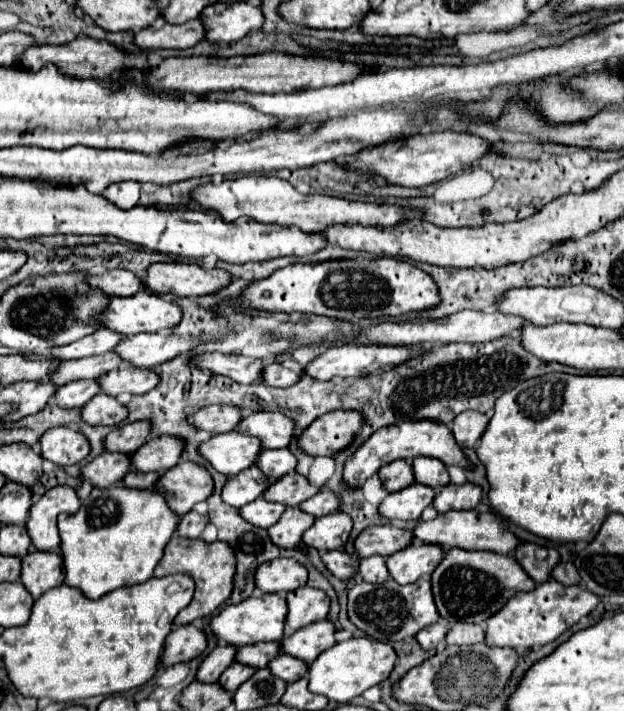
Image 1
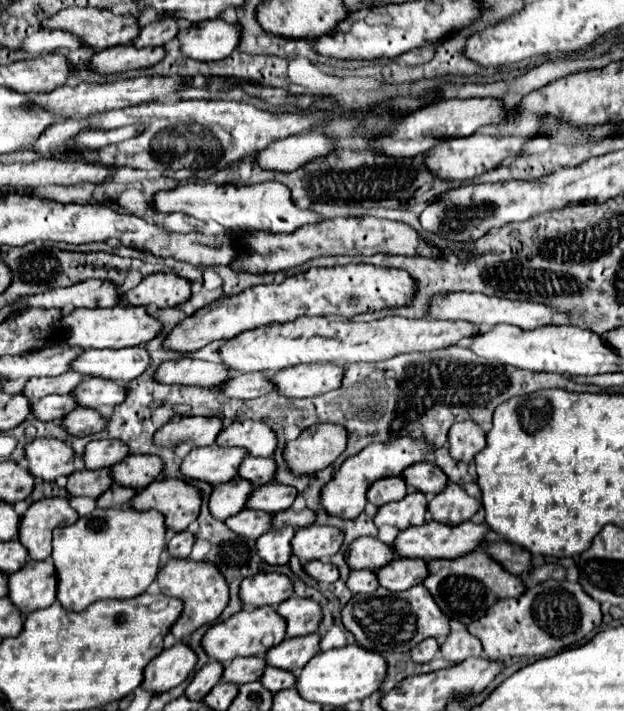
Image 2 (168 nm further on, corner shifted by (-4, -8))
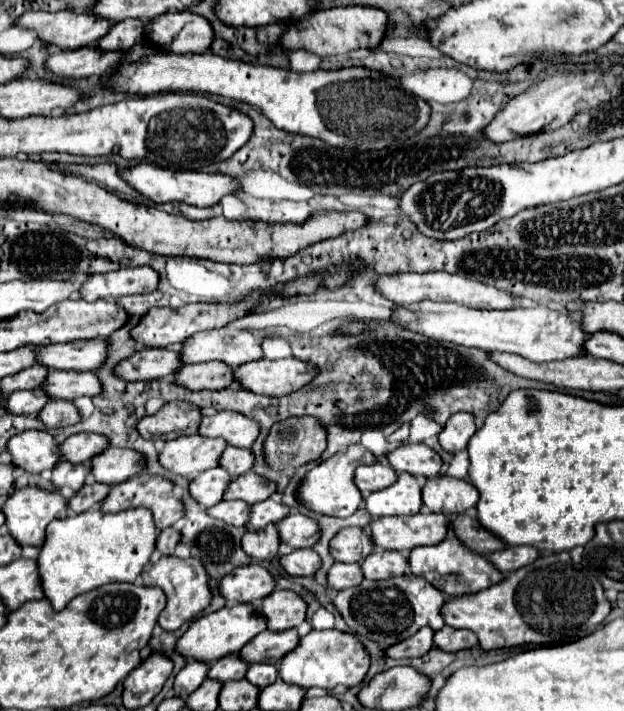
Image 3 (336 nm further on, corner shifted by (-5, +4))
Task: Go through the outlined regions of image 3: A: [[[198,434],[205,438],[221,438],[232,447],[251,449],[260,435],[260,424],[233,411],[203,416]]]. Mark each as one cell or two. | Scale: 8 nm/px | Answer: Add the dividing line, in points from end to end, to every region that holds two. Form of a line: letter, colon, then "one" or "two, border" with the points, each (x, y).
A: one

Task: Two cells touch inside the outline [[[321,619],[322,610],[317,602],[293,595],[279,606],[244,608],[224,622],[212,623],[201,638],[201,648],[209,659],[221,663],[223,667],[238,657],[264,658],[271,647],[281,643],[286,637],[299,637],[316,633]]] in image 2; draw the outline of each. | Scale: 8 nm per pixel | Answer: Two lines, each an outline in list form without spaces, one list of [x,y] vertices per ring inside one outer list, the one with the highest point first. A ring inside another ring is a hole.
[[[296,595],[276,606],[276,612],[287,624],[286,637],[316,633],[322,619],[322,610],[317,602]]]
[[[276,607],[244,608],[224,622],[216,621],[201,638],[201,648],[205,654],[221,663],[223,667],[238,657],[264,658],[267,651],[286,638],[287,624],[276,612]]]

